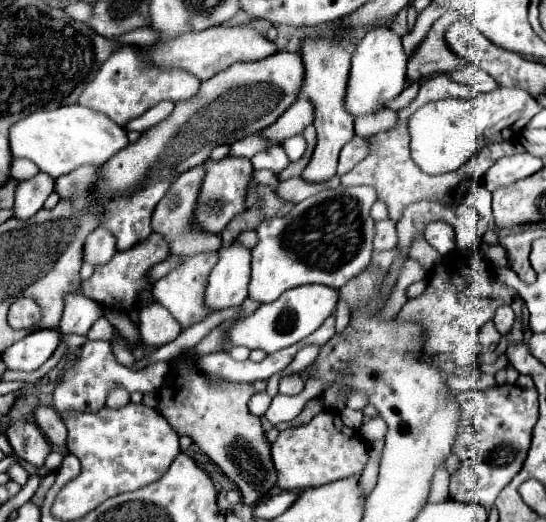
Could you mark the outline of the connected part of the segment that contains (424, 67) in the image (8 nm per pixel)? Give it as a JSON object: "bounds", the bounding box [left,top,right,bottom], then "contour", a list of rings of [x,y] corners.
{"bounds":[407,18,463,84],"contour":[[[443,18],[431,26],[427,38],[421,42],[421,46],[415,50],[413,58],[407,64],[407,84],[417,78],[427,78],[431,74],[453,72],[463,66],[463,60],[459,60],[445,44],[445,28],[447,22]]]}

